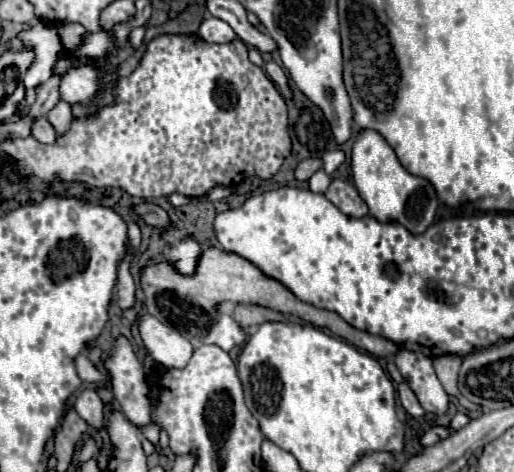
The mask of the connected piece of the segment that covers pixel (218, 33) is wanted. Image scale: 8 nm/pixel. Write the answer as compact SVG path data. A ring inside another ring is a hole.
M206 16L206 20L202 22L200 30L198 30L198 36L206 42L218 42L218 44L224 44L224 42L232 42L236 36L234 36L234 30L224 22L224 20L218 20L214 16Z

